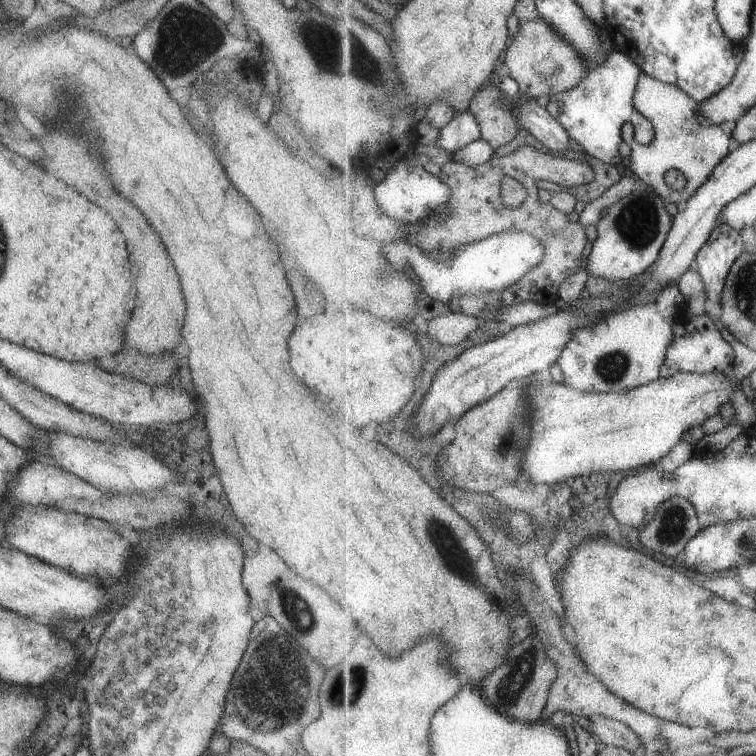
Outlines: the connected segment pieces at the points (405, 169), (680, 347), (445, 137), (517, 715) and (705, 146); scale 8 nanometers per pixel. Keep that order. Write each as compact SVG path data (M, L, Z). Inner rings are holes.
M406 156L396 162L397 168L384 182L367 188L365 201L379 207L384 214L401 224L428 222L436 208L451 203L453 188L448 187L440 176L430 174L426 168L407 166L405 160Z
M709 311L702 316L692 318L690 322L686 322L686 328L686 334L677 337L669 349L669 358L662 368L662 377L671 378L679 373L711 374L731 371L734 362L736 362L734 348L724 338L724 334L718 330L716 322L710 318Z
M458 111L452 123L440 132L437 144L446 152L456 154L481 139L483 129L479 119L470 111Z
M531 634L527 639L511 648L509 656L493 674L490 674L482 684L484 696L506 716L520 720L520 722L539 722L543 718L546 706L550 699L550 692L554 682L558 679L557 665L548 657L544 644Z
M643 72L640 76L635 95L635 108L655 127L655 140L649 145L638 144L634 134L634 124L627 123L623 129L625 142L631 146L631 167L634 173L649 186L654 187L662 197L680 208L696 195L718 166L732 153L733 134L730 127L715 124L703 112L703 104L697 102L678 84L662 82L656 76ZM670 170L682 171L687 178L687 185L676 191L670 184L665 184L664 176Z

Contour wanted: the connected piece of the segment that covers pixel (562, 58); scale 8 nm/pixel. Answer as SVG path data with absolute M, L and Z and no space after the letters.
M542 16L532 22L523 22L520 32L512 36L512 42L510 43L505 54L505 63L510 70L511 78L515 79L519 84L520 92L528 97L538 99L541 96L552 97L570 91L572 88L576 88L590 74L591 68L586 64L584 56L578 52L578 48L574 44L570 44L560 32L556 32L556 28Z

